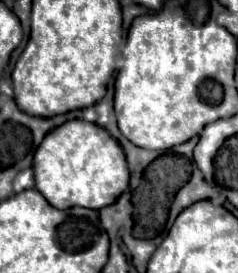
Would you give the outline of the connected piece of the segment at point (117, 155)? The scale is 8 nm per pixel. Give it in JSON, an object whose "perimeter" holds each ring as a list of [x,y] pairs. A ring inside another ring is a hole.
{"perimeter":[[[70,120],[40,144],[34,158],[36,190],[58,210],[74,206],[100,210],[114,204],[124,190],[128,190],[128,164],[120,144],[98,124],[86,120]]]}

